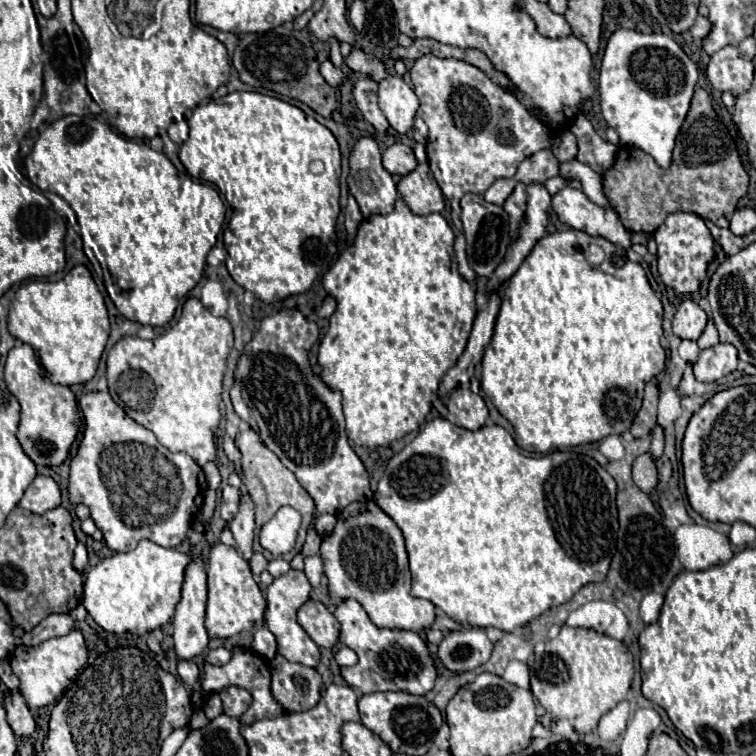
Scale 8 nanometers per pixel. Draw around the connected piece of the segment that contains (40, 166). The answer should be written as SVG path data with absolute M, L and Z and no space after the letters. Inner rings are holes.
M66 115L50 123L26 157L26 175L28 171L32 185L60 195L74 209L83 251L89 261L93 262L93 258L102 262L103 273L107 268L104 283L116 309L126 319L142 325L168 325L180 299L202 279L206 255L222 231L226 209L218 191L179 172L164 153L150 149L142 141L118 135L92 115Z

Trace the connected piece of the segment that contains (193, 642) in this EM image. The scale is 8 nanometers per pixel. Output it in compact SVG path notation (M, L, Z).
M194 557L184 575L184 585L182 585L182 599L176 605L176 615L172 619L174 625L174 651L178 659L194 659L202 653L208 651L208 633L204 629L204 607L206 607L206 571L204 563L200 557Z

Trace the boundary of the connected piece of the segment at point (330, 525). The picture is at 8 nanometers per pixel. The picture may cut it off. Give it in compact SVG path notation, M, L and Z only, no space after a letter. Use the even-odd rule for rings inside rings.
M322 514L316 519L315 529L317 533L324 537L331 532L336 524L336 515Z

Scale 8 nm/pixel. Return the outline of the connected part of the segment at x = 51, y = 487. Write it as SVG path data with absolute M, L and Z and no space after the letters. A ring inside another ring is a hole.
M38 475L24 491L20 505L32 513L46 513L60 505L60 489L52 477Z

